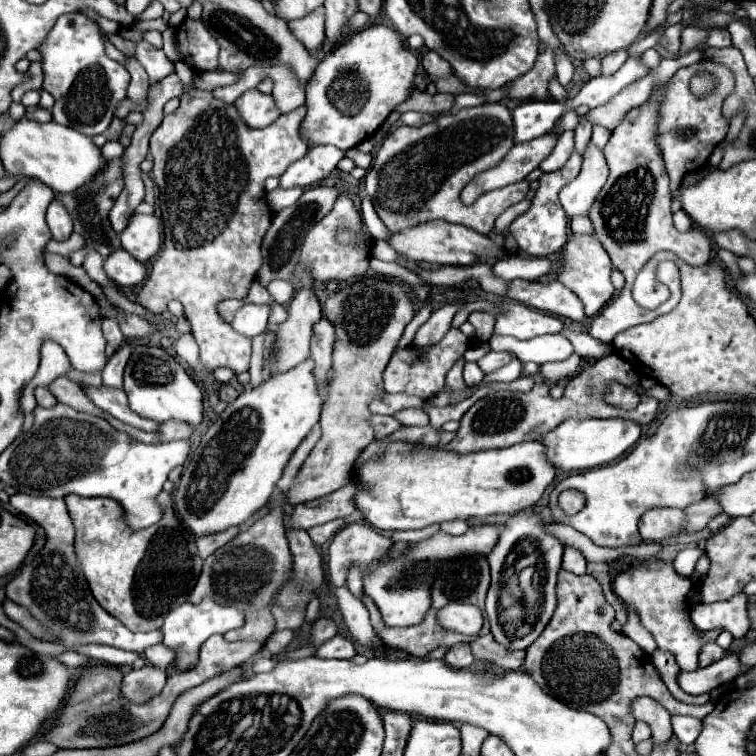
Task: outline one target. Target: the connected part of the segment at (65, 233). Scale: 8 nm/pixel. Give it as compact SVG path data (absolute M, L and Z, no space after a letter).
M53 200L49 204L49 210L47 210L47 224L49 224L49 230L51 230L51 236L59 242L67 240L73 232L73 222L69 220L69 212L65 212L65 208L61 208L61 204L57 200Z

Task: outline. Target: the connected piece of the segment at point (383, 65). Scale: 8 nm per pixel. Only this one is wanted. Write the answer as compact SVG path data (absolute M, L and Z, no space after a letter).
M371 24L325 56L307 88L305 140L313 146L333 144L341 150L369 140L385 118L405 102L415 86L419 60L407 50L397 32L383 24Z

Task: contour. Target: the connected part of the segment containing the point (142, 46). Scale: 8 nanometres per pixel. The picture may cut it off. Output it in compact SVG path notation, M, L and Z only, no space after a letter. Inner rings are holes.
M145 40L137 42L135 58L137 58L137 60L141 62L141 66L147 70L147 74L149 74L149 82L151 82L151 84L175 72L173 62L163 54L163 50L151 46L151 44L145 42Z

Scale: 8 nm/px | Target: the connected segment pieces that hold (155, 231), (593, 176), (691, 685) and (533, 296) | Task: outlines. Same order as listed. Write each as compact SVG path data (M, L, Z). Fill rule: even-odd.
M133 214L129 226L119 234L121 246L139 262L147 262L161 248L161 230L155 216Z
M589 144L583 156L583 166L579 176L573 182L569 182L559 194L559 200L569 218L589 214L593 200L597 198L597 192L601 192L607 176L609 168L603 152L599 152L593 144Z
M727 654L707 668L697 668L693 672L679 672L677 682L687 694L697 696L715 690L717 686L737 678L739 674L741 674L739 658L735 654Z
M513 280L511 284L513 288L509 288L507 296L525 306L551 306L551 308L537 308L537 310L549 312L553 316L563 316L573 322L585 320L585 312L579 296L569 288L565 288L561 282L537 284L537 282Z

